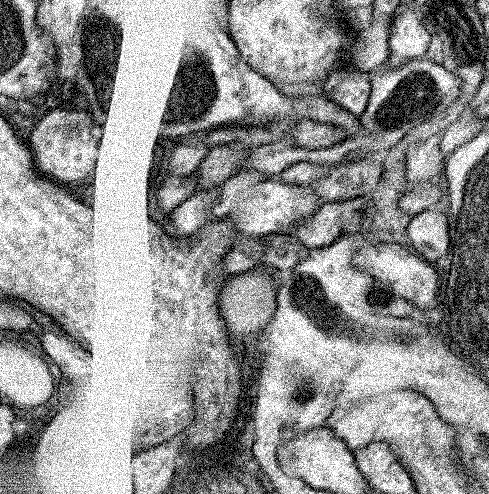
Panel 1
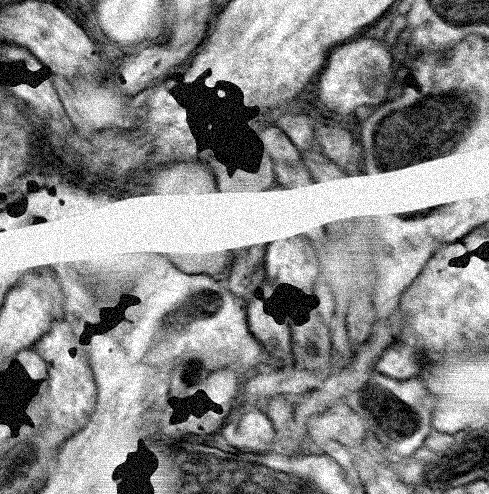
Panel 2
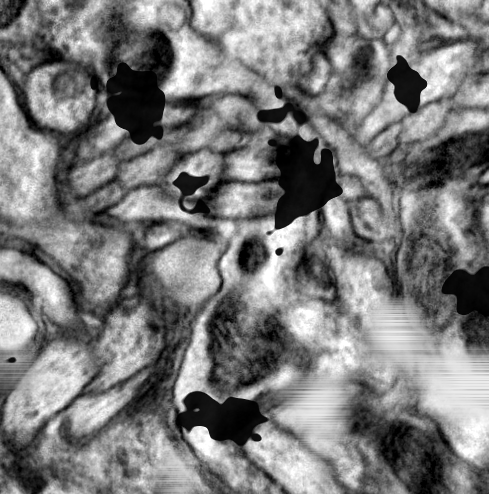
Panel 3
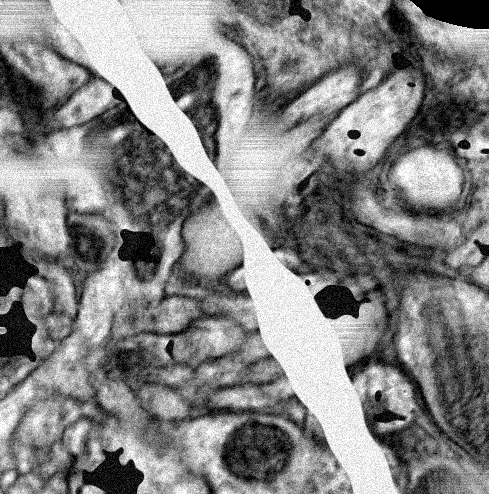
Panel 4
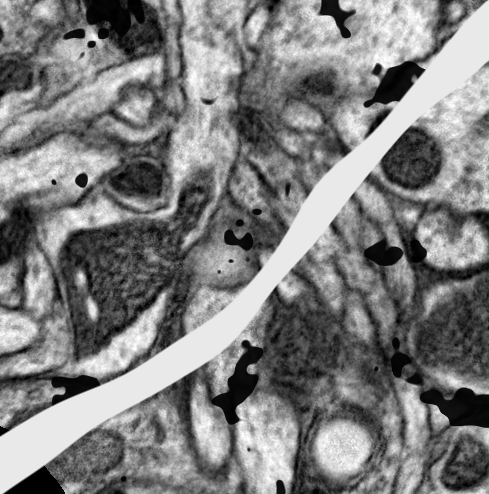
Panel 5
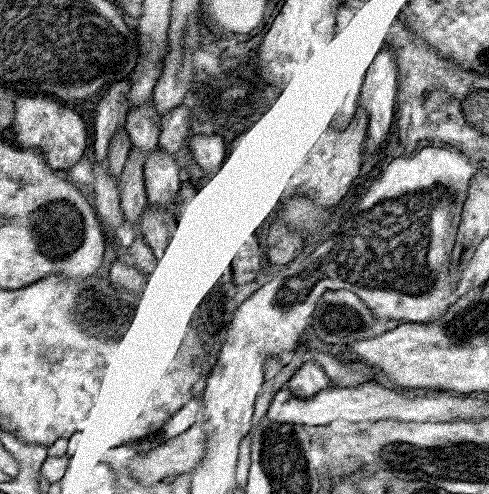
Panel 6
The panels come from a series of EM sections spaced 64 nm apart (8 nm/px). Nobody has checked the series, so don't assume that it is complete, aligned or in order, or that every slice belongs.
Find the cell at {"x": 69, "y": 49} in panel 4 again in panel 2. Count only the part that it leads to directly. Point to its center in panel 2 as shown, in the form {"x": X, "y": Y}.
{"x": 27, "y": 312}

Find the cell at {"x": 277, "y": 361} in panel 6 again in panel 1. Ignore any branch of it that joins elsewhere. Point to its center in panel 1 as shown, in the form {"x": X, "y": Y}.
{"x": 426, "y": 197}

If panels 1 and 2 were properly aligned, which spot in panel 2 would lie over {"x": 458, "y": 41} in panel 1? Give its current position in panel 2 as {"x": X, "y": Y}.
{"x": 446, "y": 460}

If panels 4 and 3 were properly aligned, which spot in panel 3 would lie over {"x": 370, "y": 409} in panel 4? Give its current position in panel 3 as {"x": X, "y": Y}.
{"x": 68, "y": 85}

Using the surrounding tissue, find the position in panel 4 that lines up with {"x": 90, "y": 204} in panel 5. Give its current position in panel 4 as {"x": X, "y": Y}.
{"x": 75, "y": 192}

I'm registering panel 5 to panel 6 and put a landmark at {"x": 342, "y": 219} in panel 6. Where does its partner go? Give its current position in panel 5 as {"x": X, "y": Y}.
{"x": 179, "y": 271}

